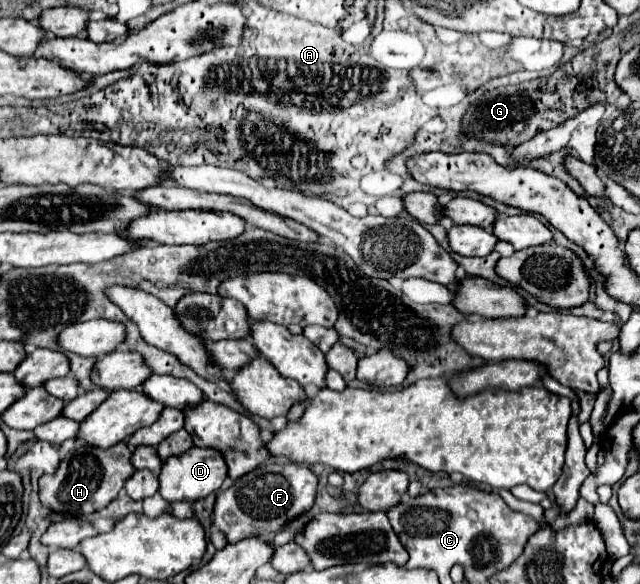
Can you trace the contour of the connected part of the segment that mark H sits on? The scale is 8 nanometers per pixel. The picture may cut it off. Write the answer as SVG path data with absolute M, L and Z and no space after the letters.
M77 443L53 475L43 475L39 479L39 501L55 513L75 517L91 515L107 507L119 495L131 473L135 473L135 469L131 465L131 451L125 443L117 443L109 449L85 447Z

